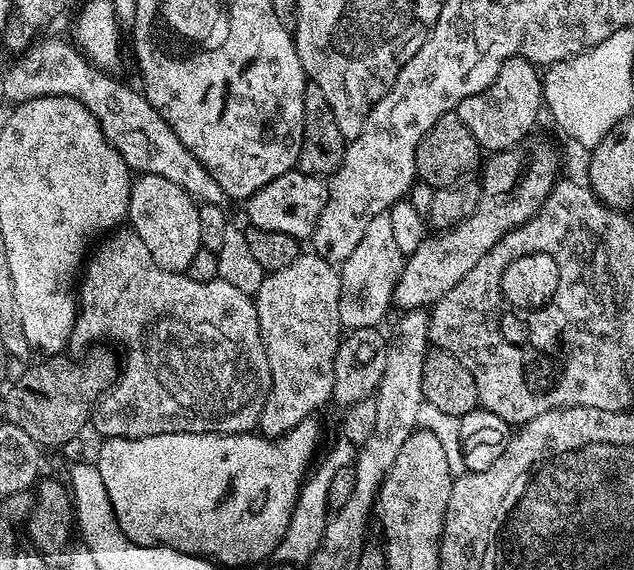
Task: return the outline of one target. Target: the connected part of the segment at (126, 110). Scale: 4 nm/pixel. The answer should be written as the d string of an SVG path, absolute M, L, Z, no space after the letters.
M56 38L37 42L31 45L22 62L23 95L74 97L92 111L100 106L105 110L104 116L102 112L101 128L107 139L122 154L129 169L140 174L166 178L203 203L221 205L225 201L224 191L218 186L218 182L186 150L174 130L171 130L169 124L147 100L142 98L138 102L132 102L131 88L94 66L73 43L68 44Z

